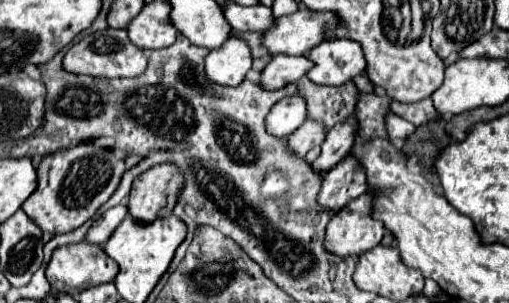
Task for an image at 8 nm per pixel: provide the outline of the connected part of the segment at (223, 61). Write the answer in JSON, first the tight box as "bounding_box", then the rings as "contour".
{"bounding_box":[205,38,251,86],"contour":[[[229,38],[221,50],[205,56],[205,76],[219,86],[239,86],[251,68],[251,50],[239,38]]]}

